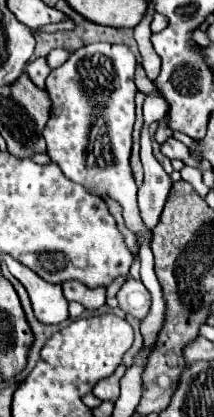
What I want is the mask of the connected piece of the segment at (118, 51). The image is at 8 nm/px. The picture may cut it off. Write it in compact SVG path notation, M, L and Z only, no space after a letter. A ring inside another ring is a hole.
M106 42L88 44L70 54L70 58L54 68L46 78L46 92L52 100L50 120L44 128L48 144L48 156L60 166L60 170L86 190L114 198L124 208L126 228L140 238L140 280L152 294L152 308L140 324L144 346L150 346L162 328L164 298L154 274L154 254L150 252L152 232L144 226L136 204L136 182L130 170L132 126L134 126L134 96L138 92L134 84L136 60L126 46L114 46Z

